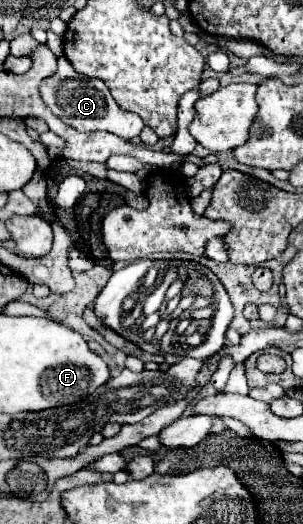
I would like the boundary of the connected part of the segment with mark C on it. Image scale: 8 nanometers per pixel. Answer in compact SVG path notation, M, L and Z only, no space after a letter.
M59 58L59 68L51 78L45 78L39 84L39 92L43 102L49 106L49 110L63 120L67 126L79 130L79 132L97 132L97 130L105 130L111 132L123 140L131 140L135 136L139 136L139 132L143 130L143 120L133 114L133 112L121 112L121 108L117 108L109 88L101 82L101 80L93 80L93 78L83 78L81 74L77 74L73 70L73 66L69 64L69 60Z

